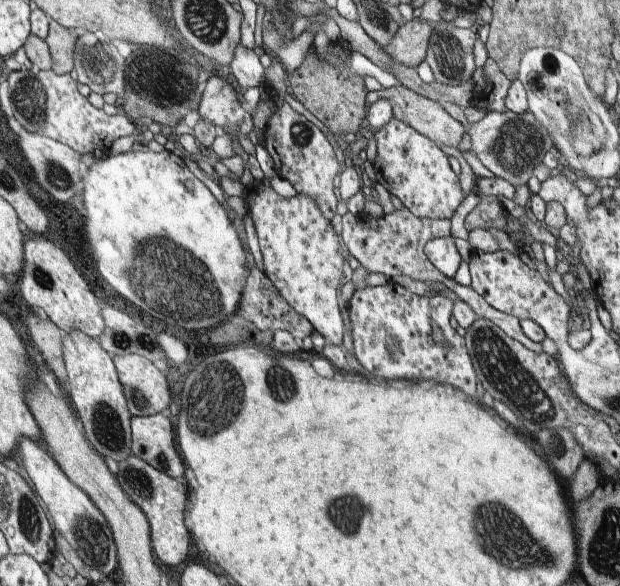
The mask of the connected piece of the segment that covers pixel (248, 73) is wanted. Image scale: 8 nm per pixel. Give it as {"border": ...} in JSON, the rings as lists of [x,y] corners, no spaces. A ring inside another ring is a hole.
{"border":[[[237,45],[235,57],[230,64],[230,76],[238,90],[243,92],[253,87],[261,88],[264,83],[265,69],[260,62],[260,53],[256,49],[245,49],[243,45]]]}

